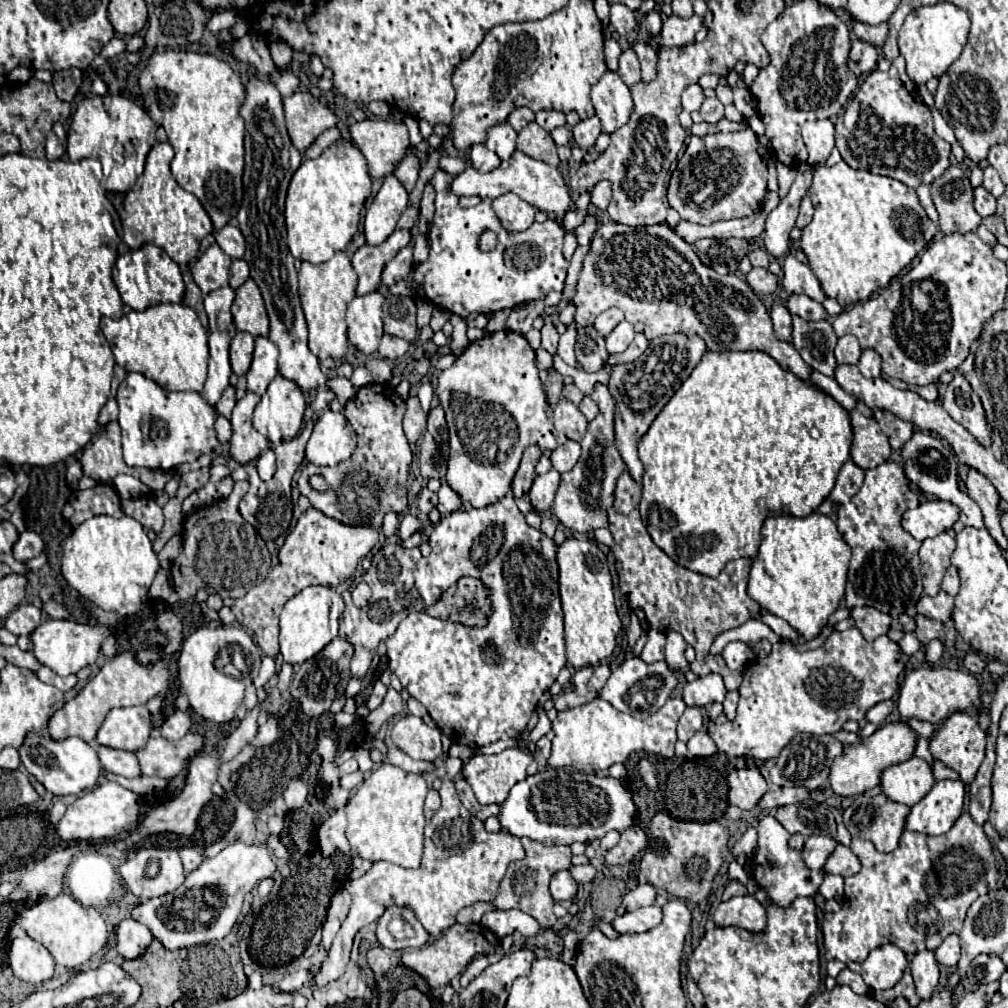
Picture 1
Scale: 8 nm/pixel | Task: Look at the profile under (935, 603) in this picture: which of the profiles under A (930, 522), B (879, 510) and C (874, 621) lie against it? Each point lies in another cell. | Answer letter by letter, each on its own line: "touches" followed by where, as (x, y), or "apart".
A: apart
B: touches (917, 603)
C: apart

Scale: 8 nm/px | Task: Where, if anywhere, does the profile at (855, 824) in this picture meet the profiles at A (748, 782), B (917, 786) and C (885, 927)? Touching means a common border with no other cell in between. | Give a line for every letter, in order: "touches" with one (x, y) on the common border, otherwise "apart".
A: apart
B: touches (895, 801)
C: touches (876, 847)

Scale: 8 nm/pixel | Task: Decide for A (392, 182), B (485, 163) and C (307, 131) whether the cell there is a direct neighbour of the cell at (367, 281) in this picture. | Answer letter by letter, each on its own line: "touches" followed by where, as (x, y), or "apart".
A: touches (382, 241)
B: apart
C: apart

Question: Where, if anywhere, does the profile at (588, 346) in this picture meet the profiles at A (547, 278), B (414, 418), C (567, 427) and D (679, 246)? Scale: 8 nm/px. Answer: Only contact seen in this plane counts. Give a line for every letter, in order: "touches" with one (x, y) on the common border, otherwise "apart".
A: apart
B: apart
C: apart
D: touches (585, 325)

